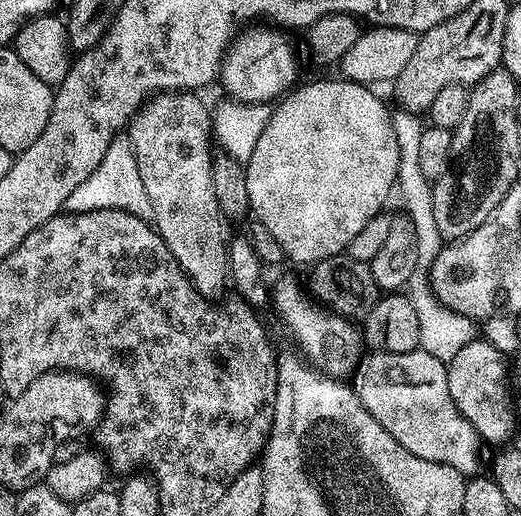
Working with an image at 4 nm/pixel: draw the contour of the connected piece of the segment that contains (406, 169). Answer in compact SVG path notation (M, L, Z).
M399 108L392 113L391 123L397 132L397 148L399 149L399 167L397 168L397 198L403 201L403 206L407 209L406 217L413 224L417 232L417 268L413 276L407 282L406 293L413 300L413 308L417 308L417 321L421 327L421 340L419 349L437 356L437 360L448 363L465 348L465 344L473 341L477 334L477 326L474 321L457 312L453 312L431 291L429 281L429 271L433 260L442 252L445 239L443 233L437 228L437 219L433 217L433 185L432 179L421 172L420 145L421 132L425 129L424 123L419 123L420 115L412 113L410 110Z

